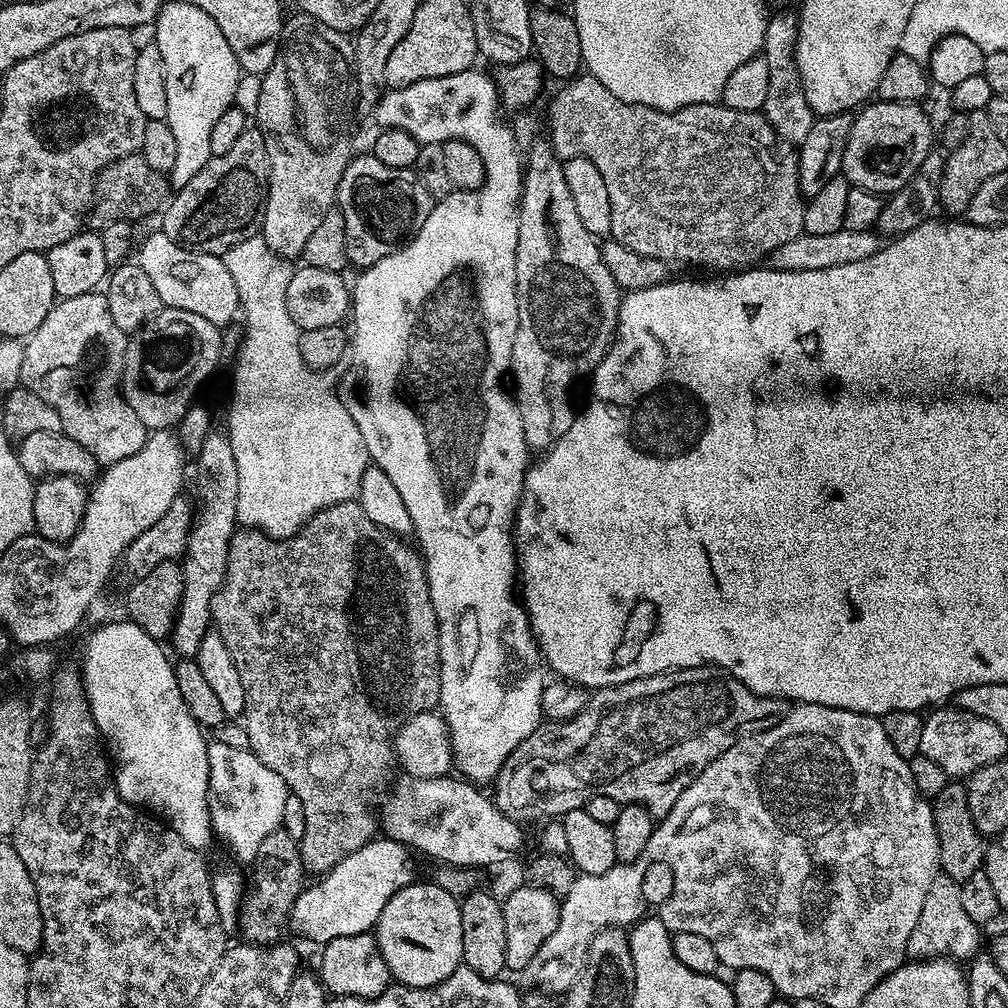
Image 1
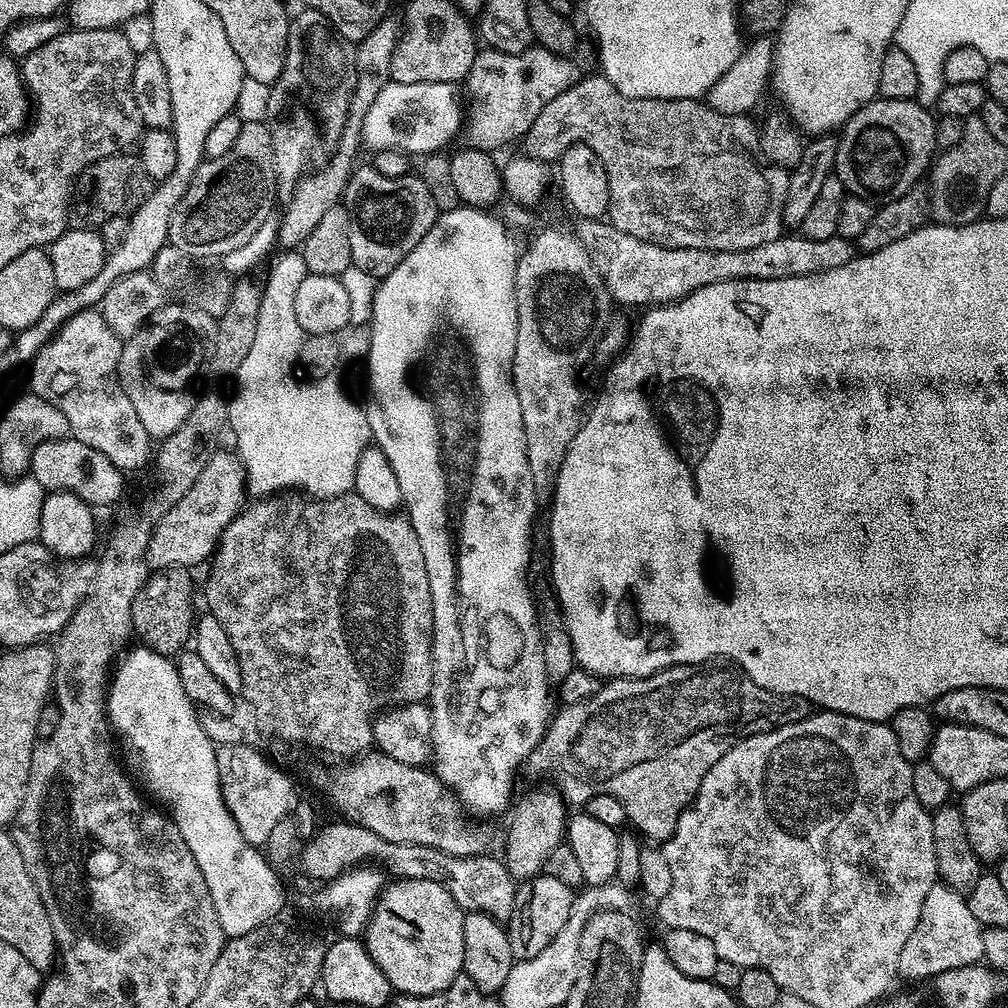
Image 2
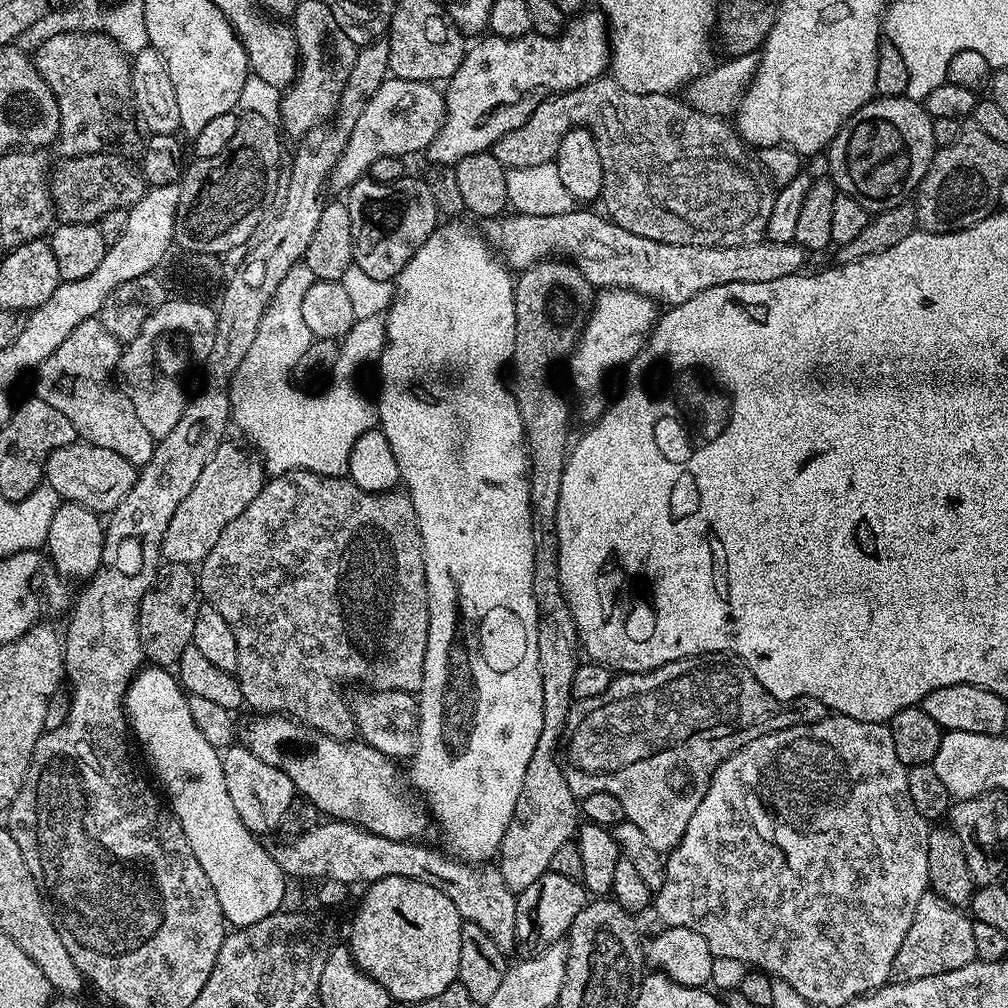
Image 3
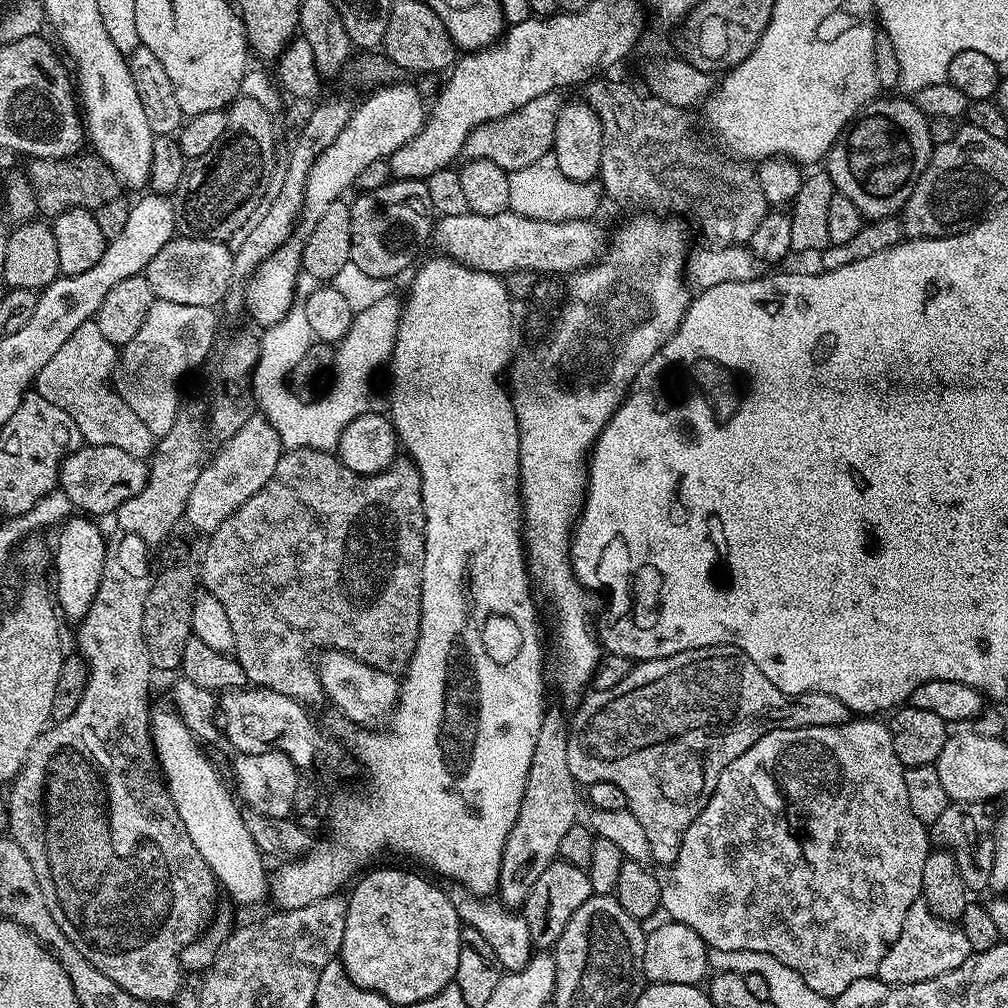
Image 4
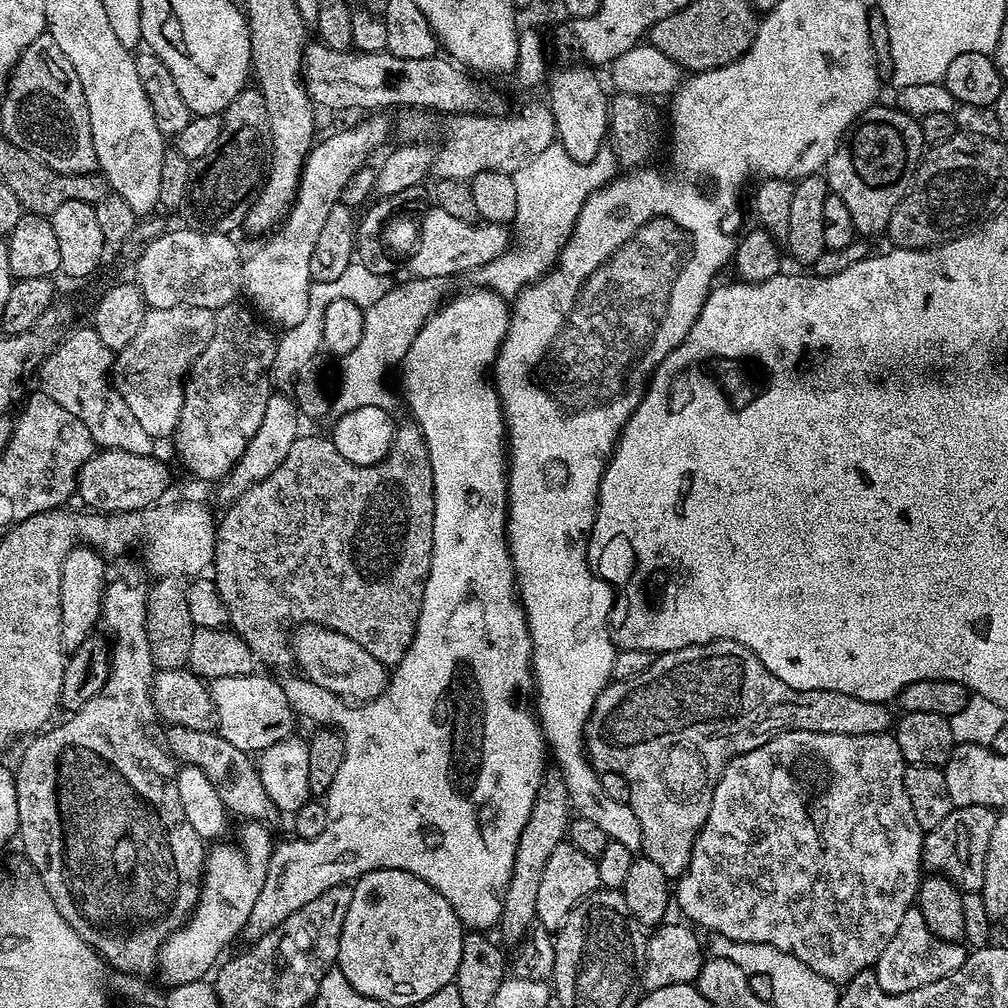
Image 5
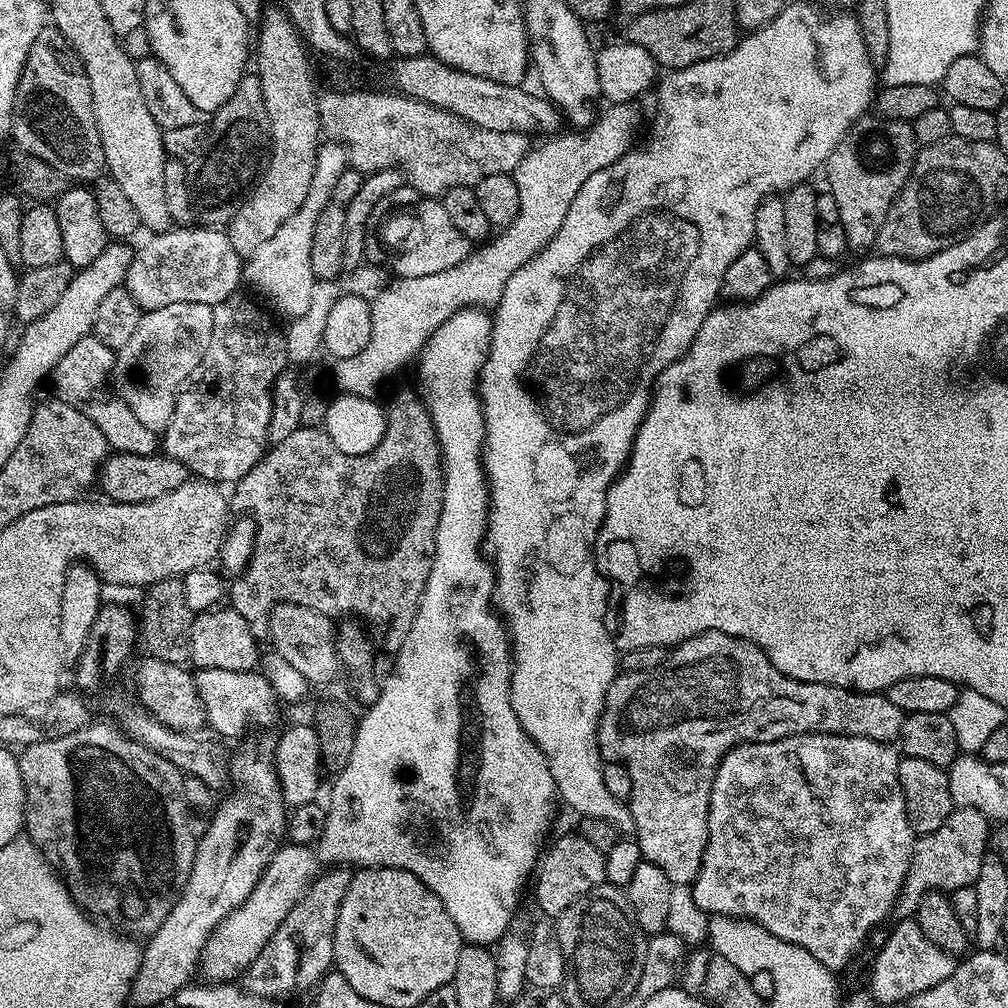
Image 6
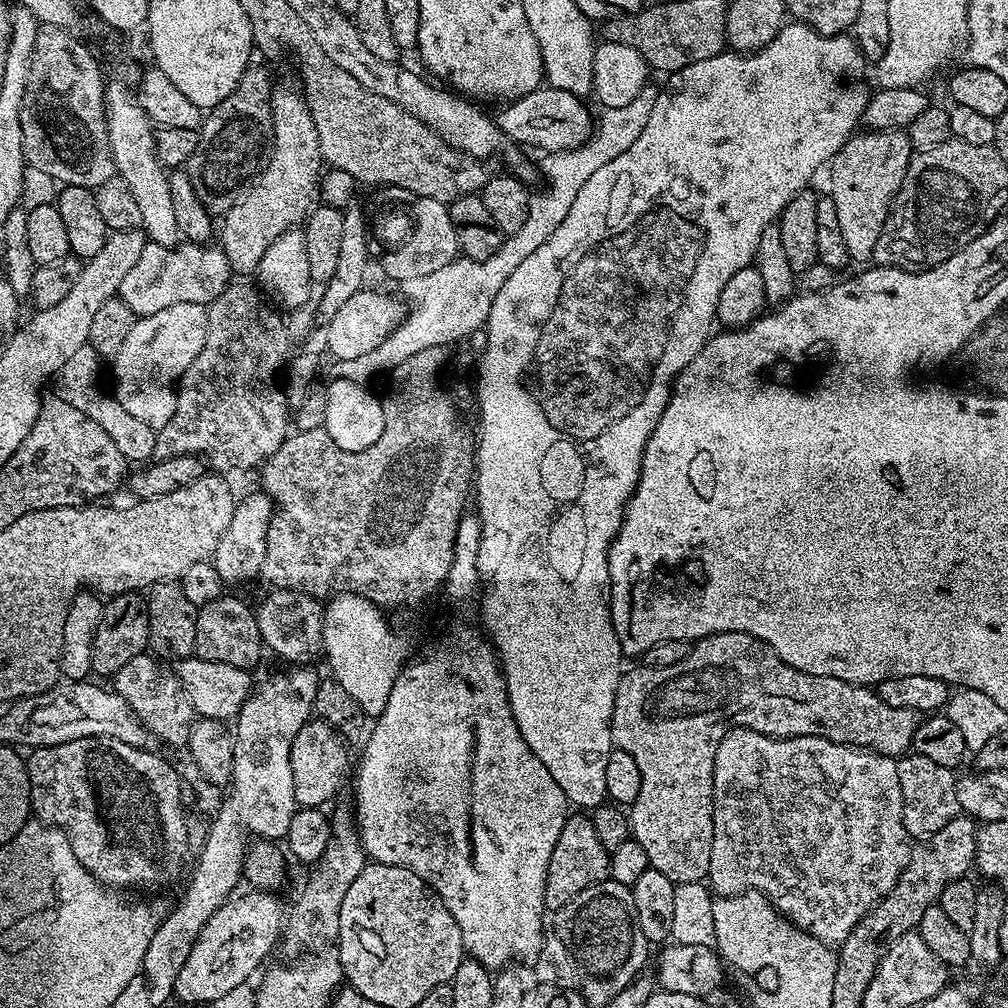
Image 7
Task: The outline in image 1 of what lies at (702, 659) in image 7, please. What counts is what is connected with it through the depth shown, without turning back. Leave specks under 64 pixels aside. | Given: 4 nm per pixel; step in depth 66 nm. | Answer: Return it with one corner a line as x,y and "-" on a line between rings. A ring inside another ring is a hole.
715,666
677,668
674,672
659,672
656,676
638,678
625,684
614,684
610,688
601,688
589,695
586,706
573,720
541,723
540,727
534,730
534,734
530,734
530,738
526,738
513,750
510,758
506,758
502,770
495,778
494,789
496,788
496,793
494,793
494,799
498,810
502,810
511,820
517,822
534,820
538,816
562,818
570,810
584,807
587,800
598,794
606,794
606,798
614,798
622,806
640,804
652,817
663,818
669,814
671,807
677,802
678,796
700,776
700,771
703,768
710,766
723,752
730,750
730,746
734,746
734,742
738,742
750,734
770,730
775,724
782,722
782,718
788,714
789,707
790,704
787,700
777,700
775,696
754,694
741,680
734,679
733,676
729,676
727,672

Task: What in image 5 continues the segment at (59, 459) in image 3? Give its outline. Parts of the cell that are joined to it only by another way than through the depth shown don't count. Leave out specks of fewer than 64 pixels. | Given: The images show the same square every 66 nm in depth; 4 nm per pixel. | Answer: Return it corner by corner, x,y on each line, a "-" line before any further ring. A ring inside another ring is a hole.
105,448
93,452
92,456
82,466
76,476
75,495
80,496
81,505
87,506
93,512
115,514
118,512
137,512
139,508
153,507
165,499
164,491
168,488
168,468
155,455
126,454
126,450

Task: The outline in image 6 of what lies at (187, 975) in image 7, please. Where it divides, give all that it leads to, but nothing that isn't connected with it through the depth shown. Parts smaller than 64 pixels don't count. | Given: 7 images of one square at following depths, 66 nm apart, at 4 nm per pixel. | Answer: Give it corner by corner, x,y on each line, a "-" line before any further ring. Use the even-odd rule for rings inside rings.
285,843
272,855
260,881
250,890
250,898
242,902
214,929
200,955
198,972
205,981
226,984
235,981
262,954
262,946
274,938
274,930
286,922
290,910
304,896
313,875
308,861
309,849
303,844

